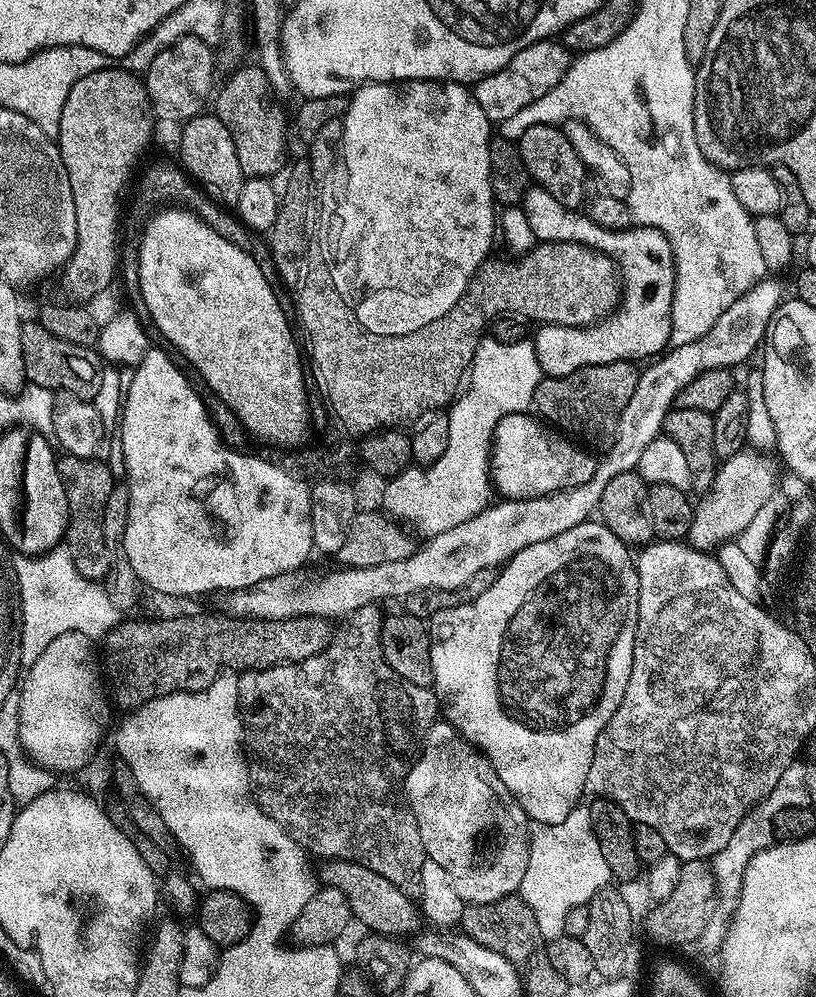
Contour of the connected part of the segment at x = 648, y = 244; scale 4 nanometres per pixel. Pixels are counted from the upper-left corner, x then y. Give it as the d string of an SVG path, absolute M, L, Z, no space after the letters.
M539 186L529 187L522 207L537 241L578 243L608 256L615 264L622 289L615 309L587 327L545 324L535 329L534 343L541 373L544 376L561 376L582 366L619 360L641 362L661 355L669 347L668 338L672 329L676 263L670 242L660 233L660 229L633 226L606 230L583 211L562 206L562 202L556 201Z

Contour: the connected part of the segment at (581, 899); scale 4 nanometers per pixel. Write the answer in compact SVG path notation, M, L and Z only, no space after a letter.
M577 807L567 822L557 824L541 824L531 833L528 841L528 865L526 874L520 883L519 895L534 910L534 922L538 922L538 930L545 942L557 940L564 935L566 914L579 904L587 904L594 894L609 887L612 875L610 866L606 866L606 858L602 858L602 850L598 850L598 842L594 838L592 821L588 819L588 808Z

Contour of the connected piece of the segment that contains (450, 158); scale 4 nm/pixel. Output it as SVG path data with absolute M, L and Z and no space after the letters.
M397 80L390 84L363 84L361 88L351 93L348 101L348 112L342 117L344 121L344 129L338 141L336 148L336 159L332 161L334 170L332 172L332 180L328 180L328 188L324 188L324 196L322 203L324 209L321 212L324 219L324 228L328 228L328 248L332 248L332 260L336 260L336 268L333 269L333 275L336 277L336 284L340 287L340 292L347 297L348 301L352 301L353 308L359 313L360 319L364 324L368 325L376 332L407 332L408 329L418 328L420 324L428 323L428 320L436 319L441 312L444 312L448 305L456 300L456 296L460 294L461 288L464 286L464 280L471 279L468 272L474 275L484 260L488 259L492 251L492 235L496 236L498 232L498 212L494 207L492 198L492 179L490 178L490 142L494 135L494 124L486 118L486 114L482 110L482 106L478 106L473 89L471 87L456 84L453 80Z

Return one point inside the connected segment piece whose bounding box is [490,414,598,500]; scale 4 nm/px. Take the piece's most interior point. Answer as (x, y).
(559, 464)

